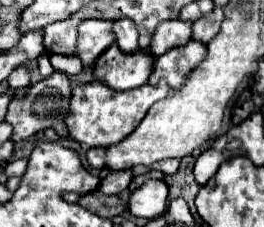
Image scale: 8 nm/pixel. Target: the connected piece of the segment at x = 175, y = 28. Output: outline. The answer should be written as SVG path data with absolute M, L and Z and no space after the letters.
M178 19L166 21L156 29L156 33L152 37L150 55L160 57L166 51L170 51L172 47L182 47L188 41L190 41L190 23L182 23Z

